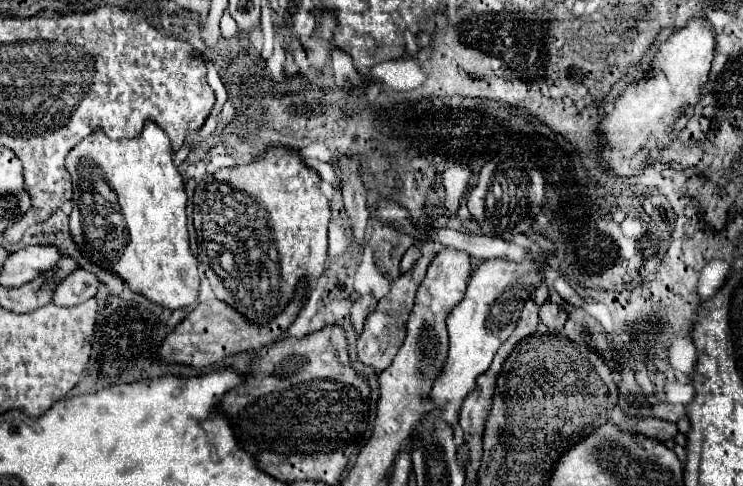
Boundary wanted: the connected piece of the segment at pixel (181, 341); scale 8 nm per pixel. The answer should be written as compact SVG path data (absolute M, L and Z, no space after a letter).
M301 281L297 285L297 291L295 291L291 303L283 309L283 313L277 315L273 321L269 321L265 325L255 325L255 323L247 321L247 317L237 313L237 309L233 309L231 305L225 305L219 299L211 299L211 301L199 303L167 335L165 343L161 345L159 357L161 357L161 361L167 361L167 363L185 363L185 365L193 365L193 367L205 367L205 365L219 363L227 355L233 355L233 353L239 353L239 351L247 351L247 349L261 349L265 345L271 345L295 321L295 317L303 309L305 295L307 295L307 285L305 285L305 281Z

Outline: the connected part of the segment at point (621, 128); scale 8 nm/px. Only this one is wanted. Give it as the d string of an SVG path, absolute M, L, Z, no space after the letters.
M693 19L683 29L675 31L653 59L653 75L649 81L627 87L617 99L611 113L599 125L607 145L603 147L603 159L619 177L637 175L643 161L655 157L675 135L687 125L689 117L701 95L701 85L707 81L711 69L715 37L707 21Z

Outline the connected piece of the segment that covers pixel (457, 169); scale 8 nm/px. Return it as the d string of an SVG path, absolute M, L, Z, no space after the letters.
M455 163L453 167L449 167L443 173L443 187L445 187L445 209L447 215L455 215L461 197L465 195L465 191L469 189L469 181L471 181L473 171L467 165Z

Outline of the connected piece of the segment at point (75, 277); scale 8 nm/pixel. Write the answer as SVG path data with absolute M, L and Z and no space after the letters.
M77 269L67 279L63 279L61 285L55 289L53 303L59 307L79 305L79 303L95 297L99 287L101 287L101 281L95 273L91 273L87 269Z

